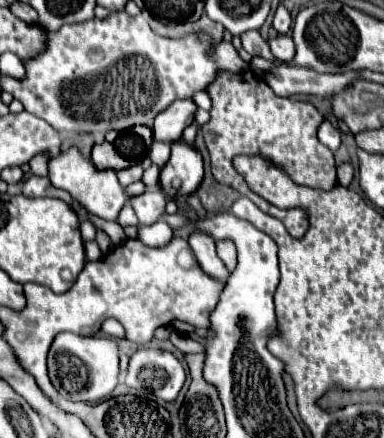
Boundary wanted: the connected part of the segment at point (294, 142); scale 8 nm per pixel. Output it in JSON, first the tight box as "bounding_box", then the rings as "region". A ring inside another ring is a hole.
{"bounding_box":[202,72,336,238],"region":[[[220,72],[218,80],[212,82],[212,86],[208,86],[206,92],[212,98],[212,110],[210,110],[212,118],[208,124],[202,126],[202,136],[210,152],[214,178],[220,184],[232,186],[242,196],[250,198],[268,216],[282,220],[290,236],[302,238],[308,228],[304,210],[280,210],[268,204],[258,194],[252,194],[244,178],[234,170],[232,158],[240,154],[244,156],[262,154],[277,166],[282,166],[282,170],[290,175],[294,182],[311,188],[331,190],[336,186],[336,164],[332,152],[326,146],[322,146],[320,140],[316,138],[316,130],[324,120],[324,116],[312,102],[276,96],[272,88],[252,72],[242,72],[242,74]]]}

